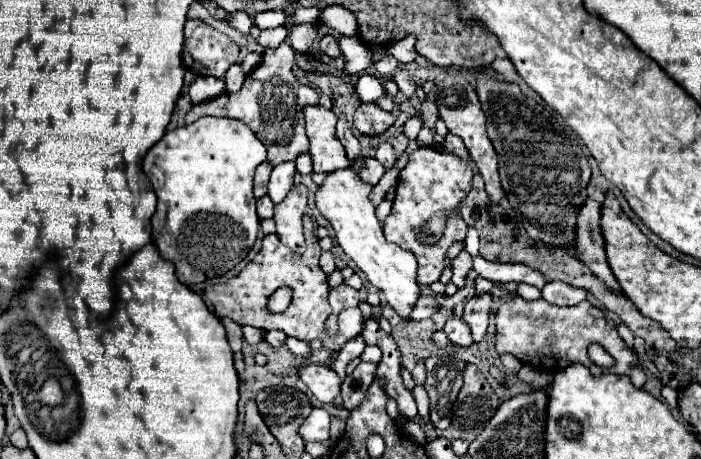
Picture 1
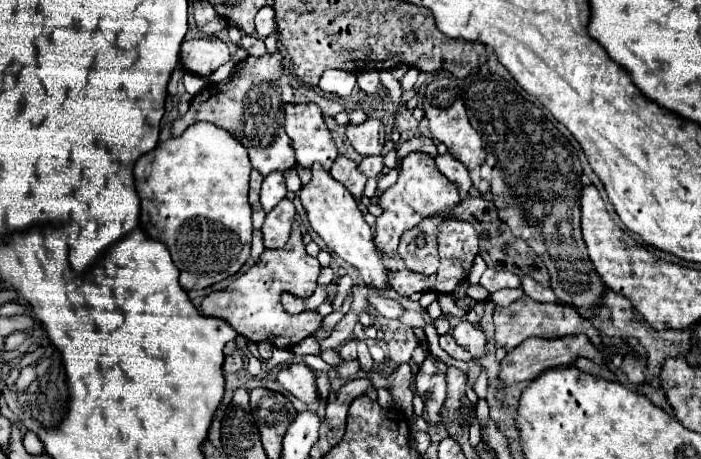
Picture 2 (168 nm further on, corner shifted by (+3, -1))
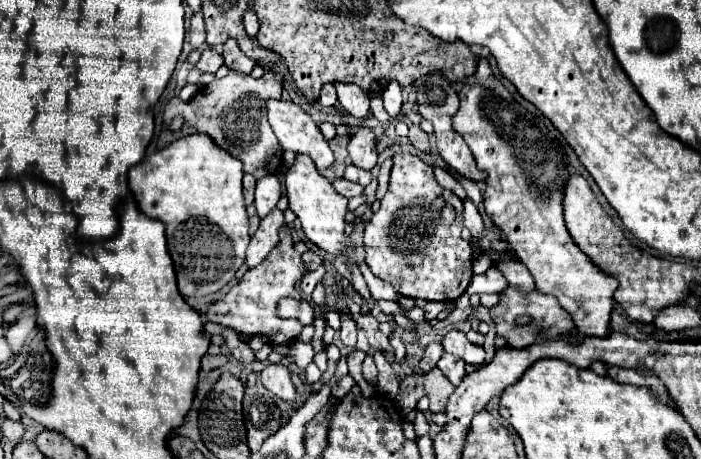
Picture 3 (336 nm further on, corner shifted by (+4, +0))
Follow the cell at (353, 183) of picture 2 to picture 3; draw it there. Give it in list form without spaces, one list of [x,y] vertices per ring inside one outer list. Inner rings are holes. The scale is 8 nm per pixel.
[[[334,178],[332,180],[332,186],[344,194],[346,198],[352,198],[352,196],[360,196],[364,192],[364,188],[358,184],[358,182],[348,182],[346,178]]]

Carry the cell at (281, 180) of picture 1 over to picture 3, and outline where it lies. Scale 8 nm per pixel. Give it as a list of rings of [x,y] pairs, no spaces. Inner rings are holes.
[[[268,174],[268,176],[260,178],[256,182],[256,200],[254,200],[258,216],[264,218],[270,210],[274,210],[278,200],[280,200],[280,196],[282,196],[280,180],[274,174]]]

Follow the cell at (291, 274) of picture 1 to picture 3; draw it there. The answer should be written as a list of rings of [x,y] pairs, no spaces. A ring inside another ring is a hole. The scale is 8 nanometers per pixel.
[[[284,244],[284,246],[280,246],[280,250],[276,248],[276,256],[270,256],[260,266],[248,270],[244,274],[244,278],[236,286],[232,286],[232,290],[222,300],[208,304],[206,320],[232,328],[244,336],[264,336],[270,344],[288,346],[290,342],[294,342],[298,338],[298,334],[302,332],[304,326],[296,318],[278,318],[276,300],[280,300],[284,296],[302,298],[304,294],[302,294],[300,282],[308,272],[310,270],[304,264],[302,254],[294,248],[294,244],[290,244],[290,246]]]

